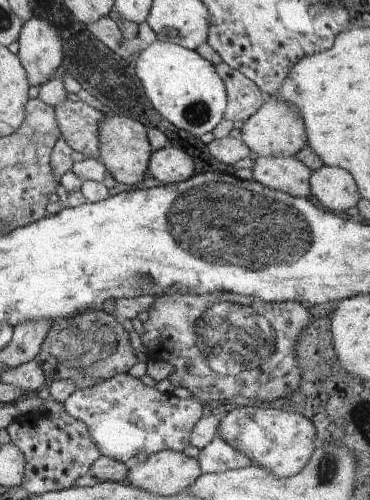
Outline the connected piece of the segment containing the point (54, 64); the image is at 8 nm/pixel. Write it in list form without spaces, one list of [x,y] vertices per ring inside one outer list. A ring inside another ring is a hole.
[[[41,16],[24,21],[17,55],[25,68],[29,85],[47,83],[64,59],[61,30]]]

